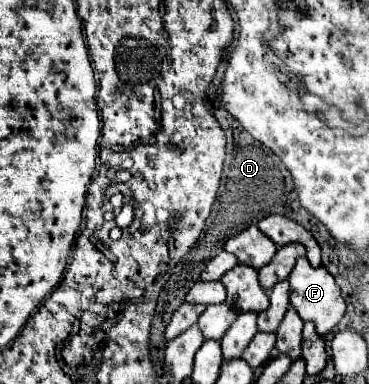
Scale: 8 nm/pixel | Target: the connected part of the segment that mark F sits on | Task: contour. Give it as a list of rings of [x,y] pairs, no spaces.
[[[299,257],[297,265],[293,267],[293,271],[289,275],[289,283],[291,283],[291,299],[289,299],[291,305],[297,309],[297,313],[303,321],[315,323],[319,335],[329,333],[345,315],[345,301],[341,297],[339,285],[335,283],[333,275],[323,265],[311,267],[307,257]]]

